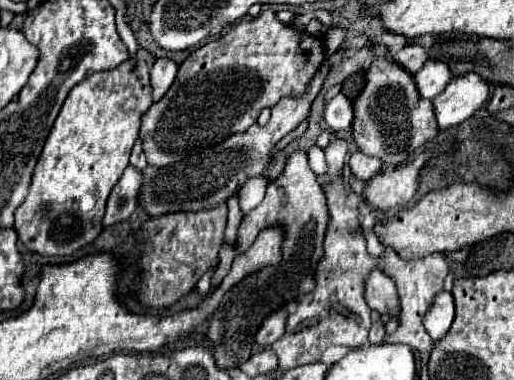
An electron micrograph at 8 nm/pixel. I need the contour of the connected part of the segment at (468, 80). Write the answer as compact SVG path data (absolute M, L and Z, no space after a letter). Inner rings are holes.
M466 74L454 78L446 90L436 96L434 110L440 130L458 126L468 120L488 100L488 84L478 74Z

